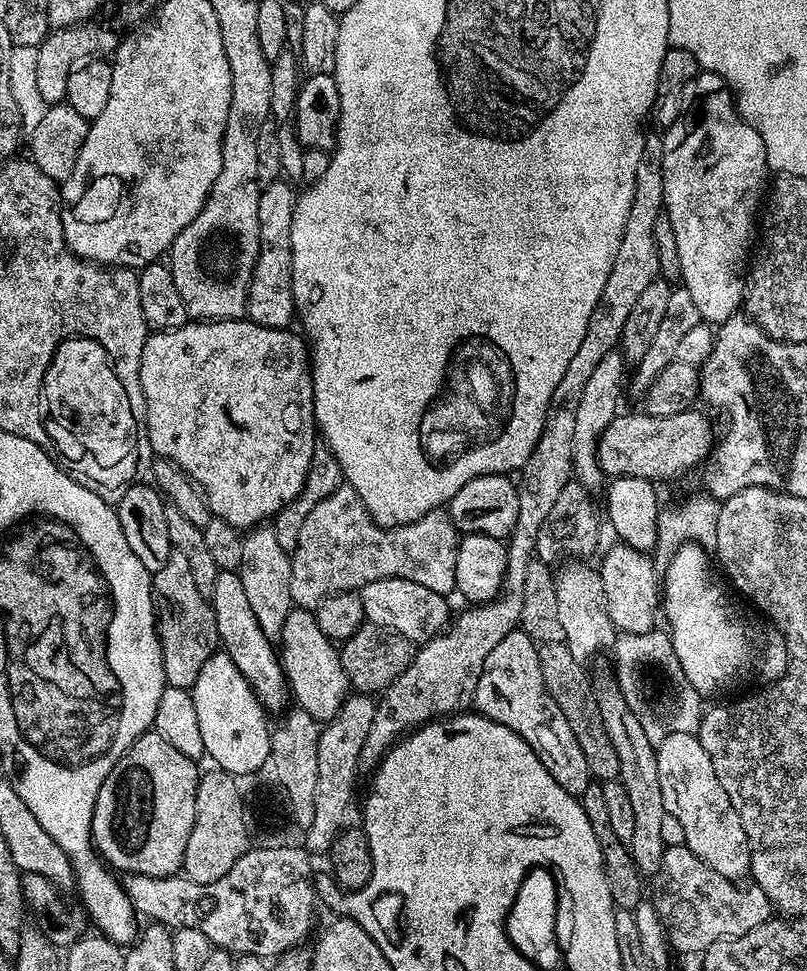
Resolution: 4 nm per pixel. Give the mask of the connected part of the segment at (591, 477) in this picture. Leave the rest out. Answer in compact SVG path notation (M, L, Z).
M617 350L606 354L606 358L602 358L602 362L598 362L598 366L594 366L594 374L590 374L589 381L586 382L586 390L582 390L582 402L578 402L578 414L574 414L574 454L572 455L572 471L574 478L580 484L586 485L589 490L603 489L606 484L604 471L600 468L600 459L596 456L596 447L600 441L600 436L610 426L610 422L614 422L616 416L621 415L620 399L624 396L624 388L626 384L626 376L624 380L624 368L626 369L626 361L624 353Z

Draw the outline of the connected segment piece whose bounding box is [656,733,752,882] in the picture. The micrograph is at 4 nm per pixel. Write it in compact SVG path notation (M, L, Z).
M671 734L657 747L656 757L664 811L678 818L682 830L686 830L684 843L710 870L718 870L727 880L743 881L743 876L752 871L746 830L742 830L738 810L730 806L730 794L722 790L722 782L714 774L714 762L710 762L710 754L706 754L699 735Z

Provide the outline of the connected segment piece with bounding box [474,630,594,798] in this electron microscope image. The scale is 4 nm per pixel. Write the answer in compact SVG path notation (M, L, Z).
M523 630L506 634L506 638L490 650L490 658L486 658L482 666L482 678L478 678L474 708L479 715L521 736L526 746L538 754L542 766L550 770L554 782L558 782L562 790L579 798L586 786L593 783L592 771L586 766L582 746L578 746L578 738L574 738L574 730L570 730L566 714L562 714L558 702L554 702L546 690L542 666L538 666L538 645Z

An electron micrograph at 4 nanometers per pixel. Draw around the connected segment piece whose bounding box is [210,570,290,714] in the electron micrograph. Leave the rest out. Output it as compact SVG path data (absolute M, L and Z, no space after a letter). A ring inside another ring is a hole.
M220 571L214 582L210 603L214 610L214 622L218 622L223 651L234 660L234 665L245 676L265 711L268 714L283 713L290 704L290 689L284 677L284 668L280 665L280 653L277 645L262 634L262 626L258 626L258 618L254 618L254 610L250 610L250 601L246 599L239 571Z

